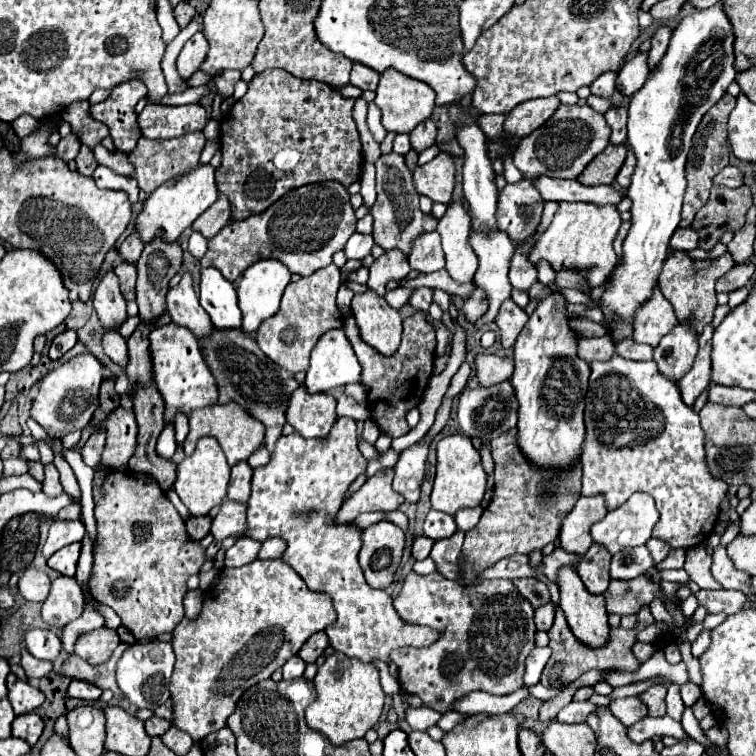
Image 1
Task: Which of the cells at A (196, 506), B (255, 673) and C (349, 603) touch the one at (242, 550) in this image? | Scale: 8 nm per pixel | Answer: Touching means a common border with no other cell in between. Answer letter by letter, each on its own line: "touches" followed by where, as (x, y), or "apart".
A: apart
B: touches (242, 565)
C: touches (253, 538)

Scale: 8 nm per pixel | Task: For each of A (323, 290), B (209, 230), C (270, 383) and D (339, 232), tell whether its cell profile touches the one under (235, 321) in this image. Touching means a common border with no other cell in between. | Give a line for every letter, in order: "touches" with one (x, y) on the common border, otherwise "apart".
A: apart
B: apart
C: touches (226, 328)
D: touches (220, 272)

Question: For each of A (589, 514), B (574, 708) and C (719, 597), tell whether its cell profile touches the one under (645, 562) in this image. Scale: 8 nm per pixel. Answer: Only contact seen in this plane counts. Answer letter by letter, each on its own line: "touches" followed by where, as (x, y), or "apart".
A: apart
B: apart
C: apart

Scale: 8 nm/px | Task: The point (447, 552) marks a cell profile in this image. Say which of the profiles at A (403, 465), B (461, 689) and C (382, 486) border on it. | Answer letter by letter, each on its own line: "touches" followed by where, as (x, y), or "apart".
A: apart
B: touches (445, 576)
C: apart

